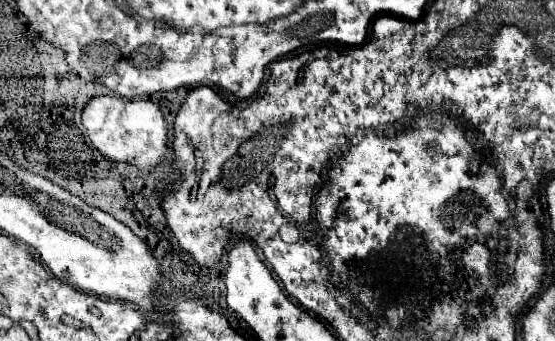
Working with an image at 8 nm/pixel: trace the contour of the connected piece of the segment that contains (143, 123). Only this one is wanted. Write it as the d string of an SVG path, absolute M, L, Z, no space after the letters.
M95 96L81 112L83 126L91 144L107 158L147 158L145 164L133 164L143 172L151 172L167 156L167 124L157 104L151 100L121 100L117 96Z

